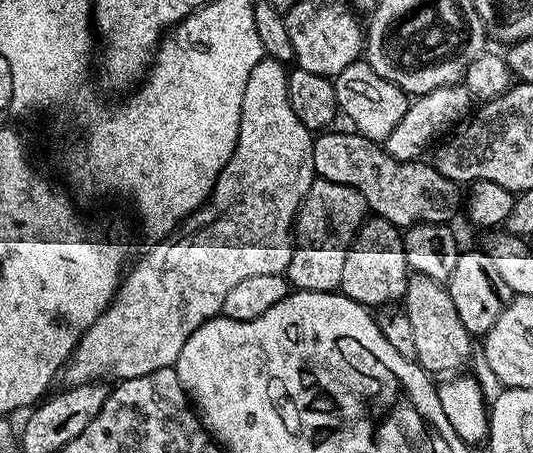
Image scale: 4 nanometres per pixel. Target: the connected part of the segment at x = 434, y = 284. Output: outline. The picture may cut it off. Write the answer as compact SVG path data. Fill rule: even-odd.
M409 273L402 313L409 318L411 335L414 336L415 361L419 362L421 368L427 370L429 375L448 376L453 372L463 371L471 363L474 338L462 325L445 283L430 280L430 276Z

